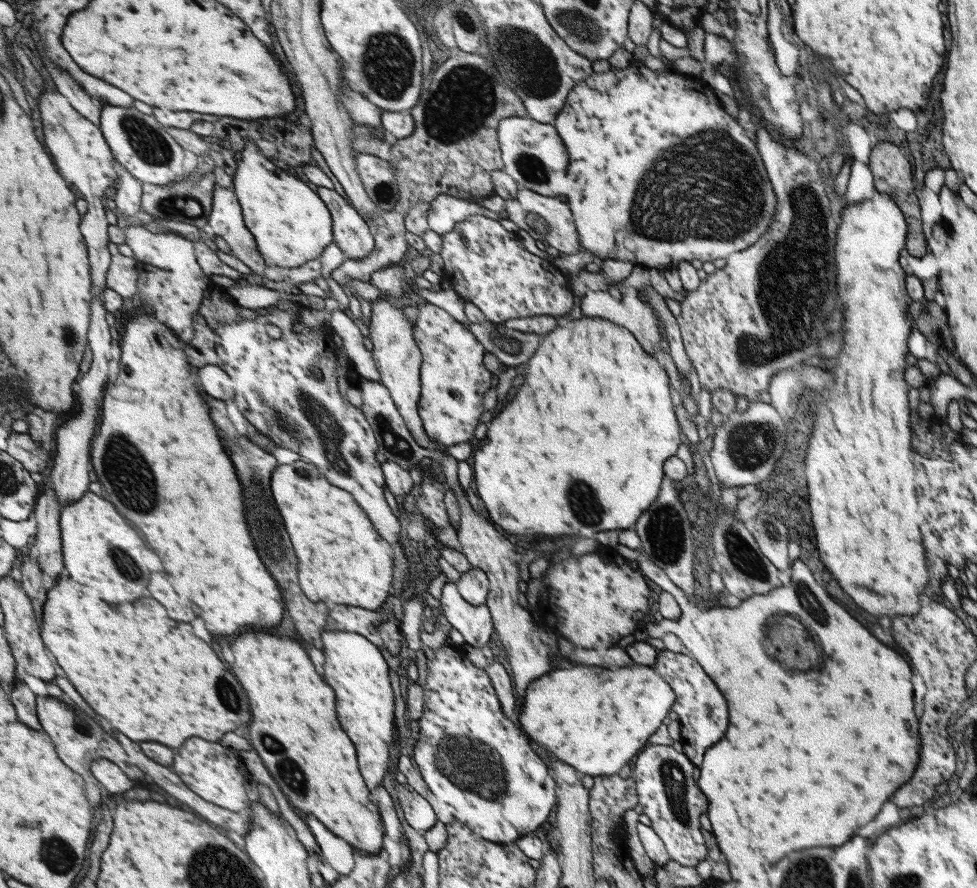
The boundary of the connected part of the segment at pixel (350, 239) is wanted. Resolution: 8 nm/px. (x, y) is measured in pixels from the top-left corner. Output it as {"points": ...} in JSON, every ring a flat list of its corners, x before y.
{"points":[[319,187,320,197,331,208,335,217,335,242,350,258,350,261,364,258,374,250,374,235,367,222,340,192,328,187]]}

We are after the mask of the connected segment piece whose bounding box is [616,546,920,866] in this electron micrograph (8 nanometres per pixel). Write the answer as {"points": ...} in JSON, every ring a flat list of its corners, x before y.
{"points":[[618,546,616,550,620,557,626,563,632,564,644,577,650,579,652,583,658,584,662,590,669,592,679,601,681,608,681,616,677,621,664,619,662,622,646,622,646,630,652,638,662,638,664,634,676,634,682,639,686,646,686,653,694,657,708,674,708,677,718,684,718,688,722,690,724,698,728,700,728,708,730,708,730,728,726,732,726,736,716,744,711,746,705,753,703,763,697,769,697,784,701,792,706,796,708,801,707,814,712,823,712,832,715,837,715,843,722,850,722,854,726,856,727,862,732,866,740,864,742,854,746,850,750,850,752,856,764,858,766,862,780,862,788,852,794,850,804,850,804,848,814,848,814,846,842,846,846,842,850,842,850,838,854,836,854,832,872,822,876,818,876,814,882,810,884,802,902,786,906,784,918,764,918,754,920,754,920,738,918,738,918,718,914,714,914,690,912,690,912,666,911,663,902,660,902,656,898,652,894,652,892,648,884,646,878,638,874,638,858,620,854,620,840,604,836,604,822,588,820,584,814,580,810,568,800,562,799,559,791,563,791,584,782,585,768,594,756,594,748,600,742,600,740,606,732,608,715,607,706,612,696,612,696,604,688,602,686,596,680,588,668,578,666,572,662,568,658,568,648,554,644,554,640,549,630,550,626,546]]}

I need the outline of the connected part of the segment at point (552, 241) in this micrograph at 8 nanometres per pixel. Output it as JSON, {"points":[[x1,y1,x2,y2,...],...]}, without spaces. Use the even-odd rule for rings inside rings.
{"points":[[520,187,516,198,506,201,508,219,515,222,520,229,526,230,535,240,541,240,560,253,576,254,581,250,579,231,576,226,575,215,562,198,548,197,537,194,536,191]]}

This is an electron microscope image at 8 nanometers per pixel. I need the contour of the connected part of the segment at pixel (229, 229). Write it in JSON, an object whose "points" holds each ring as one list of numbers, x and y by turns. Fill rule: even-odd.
{"points":[[217,187,214,200,214,212,209,217,209,224,215,235,228,240,234,249,234,256,248,265,253,273,266,274,269,265,259,249,257,236,248,228,244,207,234,189]]}

